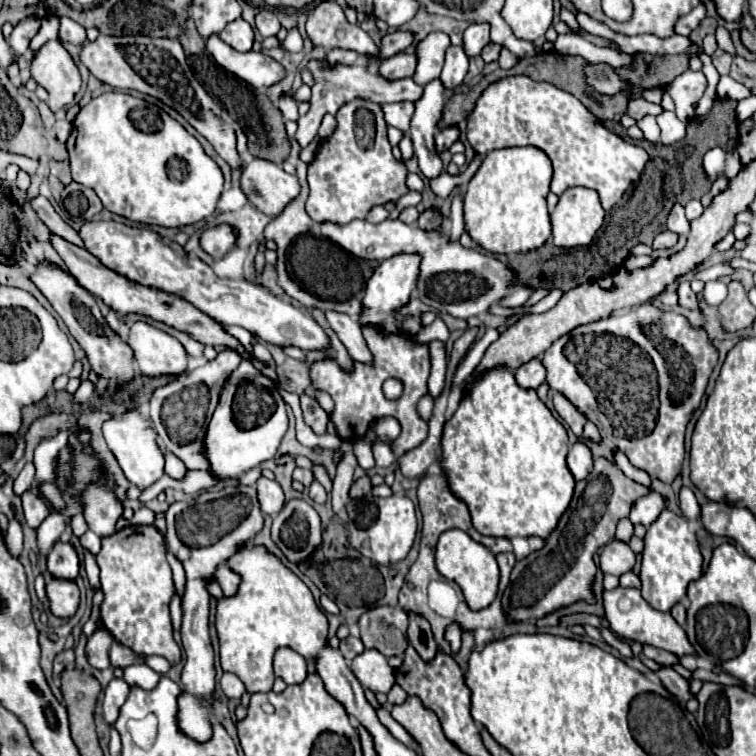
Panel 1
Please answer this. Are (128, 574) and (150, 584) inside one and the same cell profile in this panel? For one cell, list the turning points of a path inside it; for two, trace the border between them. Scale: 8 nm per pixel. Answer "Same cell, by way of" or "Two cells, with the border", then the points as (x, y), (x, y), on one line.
Same cell, by way of (139, 576)

